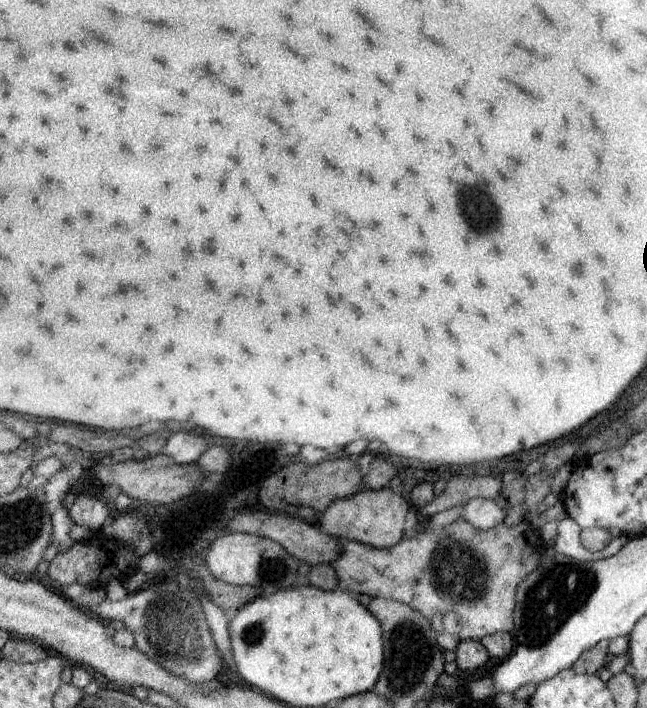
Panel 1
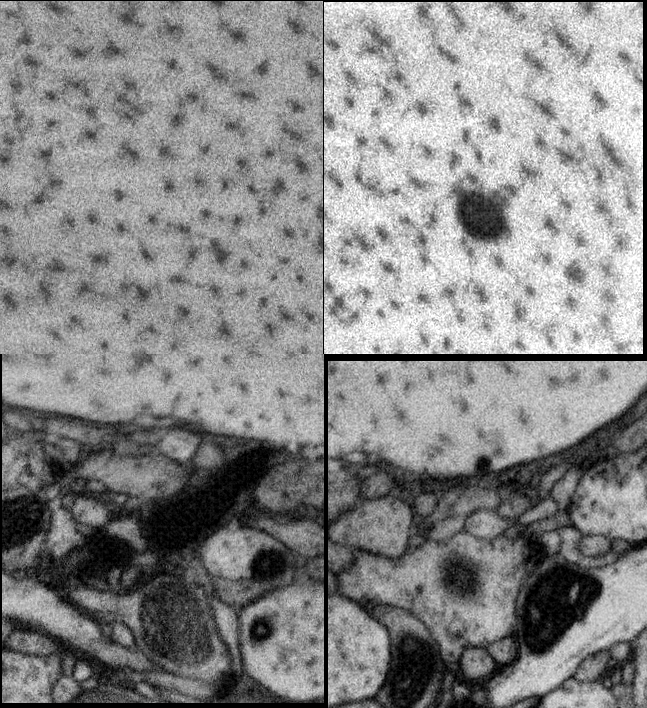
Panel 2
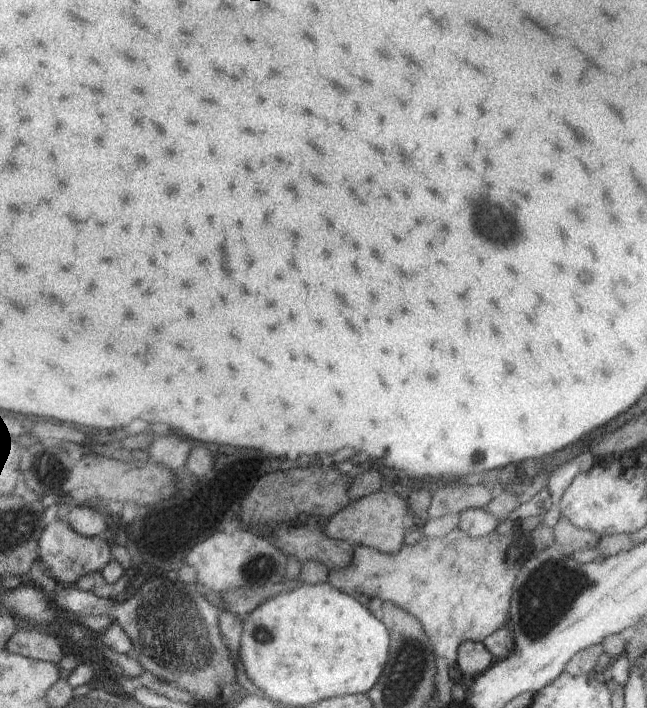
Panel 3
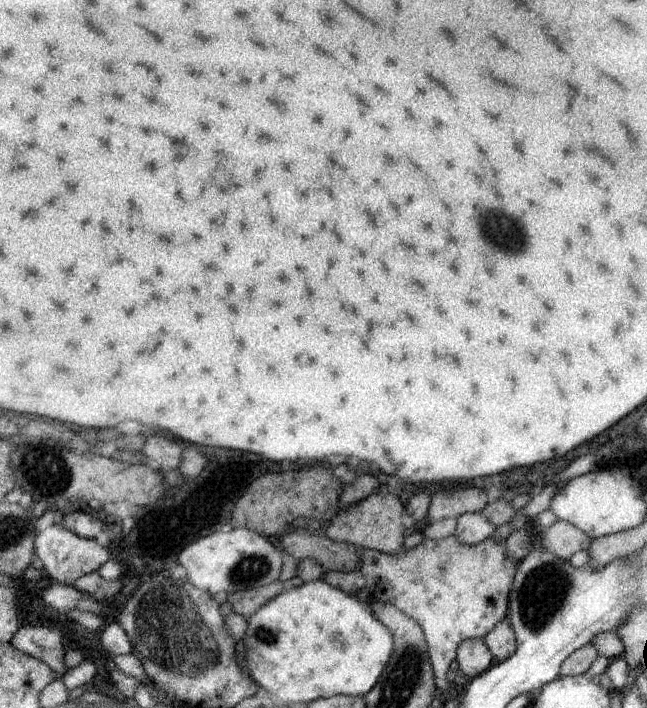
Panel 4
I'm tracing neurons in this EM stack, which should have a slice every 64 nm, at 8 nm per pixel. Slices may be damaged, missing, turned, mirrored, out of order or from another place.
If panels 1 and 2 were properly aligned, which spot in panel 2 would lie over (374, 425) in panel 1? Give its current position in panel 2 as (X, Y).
(378, 432)

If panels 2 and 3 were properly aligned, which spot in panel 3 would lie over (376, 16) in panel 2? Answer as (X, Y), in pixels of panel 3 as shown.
(381, 14)

